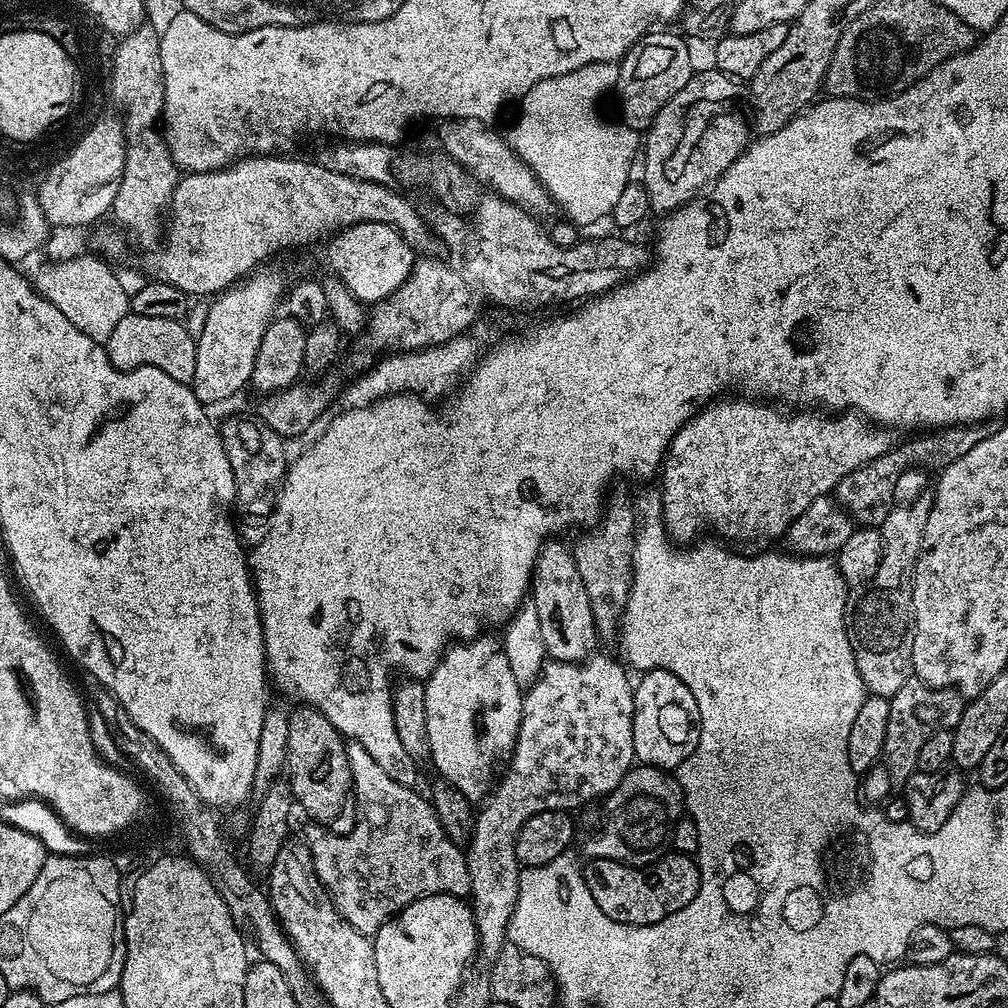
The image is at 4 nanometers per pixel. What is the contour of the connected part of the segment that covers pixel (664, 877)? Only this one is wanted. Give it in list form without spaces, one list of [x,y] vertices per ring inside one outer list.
[[[675,850],[669,853],[641,872],[617,860],[589,859],[582,868],[584,881],[602,914],[619,924],[657,924],[689,904],[700,889],[700,868],[691,855]]]

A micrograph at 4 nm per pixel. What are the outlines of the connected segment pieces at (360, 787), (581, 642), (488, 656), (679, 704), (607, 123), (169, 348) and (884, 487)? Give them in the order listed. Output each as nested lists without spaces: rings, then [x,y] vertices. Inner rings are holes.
[[[349,743],[347,751],[356,807],[353,828],[340,835],[312,822],[302,836],[312,859],[312,869],[340,917],[354,930],[372,938],[391,916],[418,898],[430,894],[467,897],[472,883],[465,853],[461,845],[445,834],[431,803],[427,799],[418,802],[416,822],[394,820],[392,800],[386,800],[386,794],[392,792],[394,796],[392,786],[399,786],[399,783],[394,782],[394,778],[390,778],[390,774],[386,774],[360,744]],[[370,806],[374,808],[376,820],[386,820],[384,830],[374,830],[384,834],[370,836]]]
[[[560,538],[549,539],[540,548],[540,556],[536,559],[536,568],[532,572],[530,585],[530,602],[538,610],[539,629],[542,630],[547,655],[553,660],[586,660],[593,655],[592,648],[598,641],[598,633],[594,615],[591,613],[590,599],[587,598],[586,587],[578,574],[578,567],[572,557],[569,545],[564,545]]]
[[[481,634],[474,640],[453,643],[440,657],[435,670],[426,677],[424,697],[430,764],[440,771],[437,773],[443,779],[449,780],[455,788],[462,790],[462,794],[466,794],[468,800],[483,801],[492,791],[494,781],[497,779],[496,763],[500,759],[503,761],[511,757],[520,725],[520,711],[524,705],[524,692],[514,680],[501,641],[497,637]]]
[[[649,668],[634,684],[634,754],[641,765],[674,770],[698,746],[701,734],[700,715],[694,694],[670,670]]]
[[[616,62],[587,64],[570,74],[546,78],[538,82],[519,101],[515,109],[516,121],[508,128],[506,141],[530,168],[538,182],[552,195],[552,203],[561,208],[563,215],[577,226],[596,224],[600,219],[611,217],[614,206],[621,197],[632,172],[632,159],[638,156],[638,136],[623,122],[615,124],[600,113],[600,95],[618,82],[620,65]]]
[[[129,311],[128,315],[122,318],[122,322],[118,322],[118,326],[114,326],[114,334],[110,334],[110,338],[106,342],[108,361],[121,372],[128,372],[132,368],[141,368],[142,366],[154,366],[158,370],[170,374],[170,378],[174,378],[174,382],[191,385],[194,378],[194,365],[198,362],[196,336],[188,333],[182,325],[180,320],[146,318],[146,314],[134,314]]]
[[[993,418],[982,420],[978,424],[955,424],[949,428],[937,428],[916,434],[913,440],[905,444],[897,443],[889,452],[858,466],[846,478],[836,483],[834,496],[850,513],[853,521],[864,526],[876,526],[883,521],[889,508],[894,504],[894,485],[898,478],[912,469],[942,470],[950,466],[950,462],[958,462],[962,454],[967,454],[986,438],[990,438],[1000,428],[1001,421]]]

